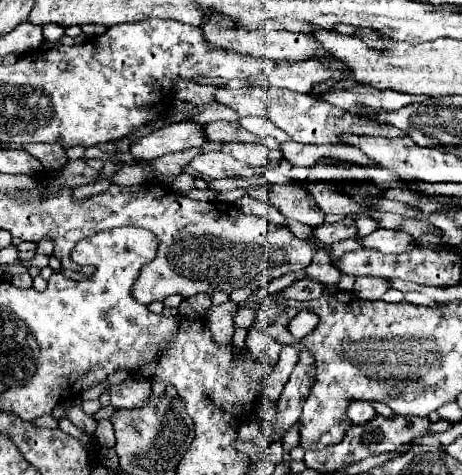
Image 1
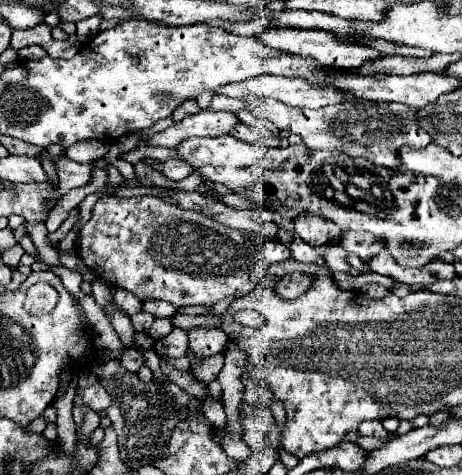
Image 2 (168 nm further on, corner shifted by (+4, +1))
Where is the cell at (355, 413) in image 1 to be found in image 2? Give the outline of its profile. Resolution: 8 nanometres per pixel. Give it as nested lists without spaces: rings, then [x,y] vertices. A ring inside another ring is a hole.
[[[363,421],[359,425],[359,435],[371,435],[371,437],[385,437],[387,431],[383,429],[381,421]]]

